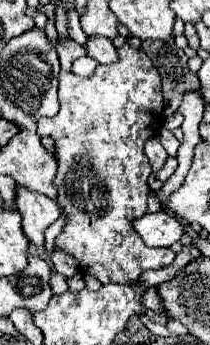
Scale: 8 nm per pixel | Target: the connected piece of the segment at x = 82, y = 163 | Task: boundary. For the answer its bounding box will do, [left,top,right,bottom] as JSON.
[38,44,174,284]

